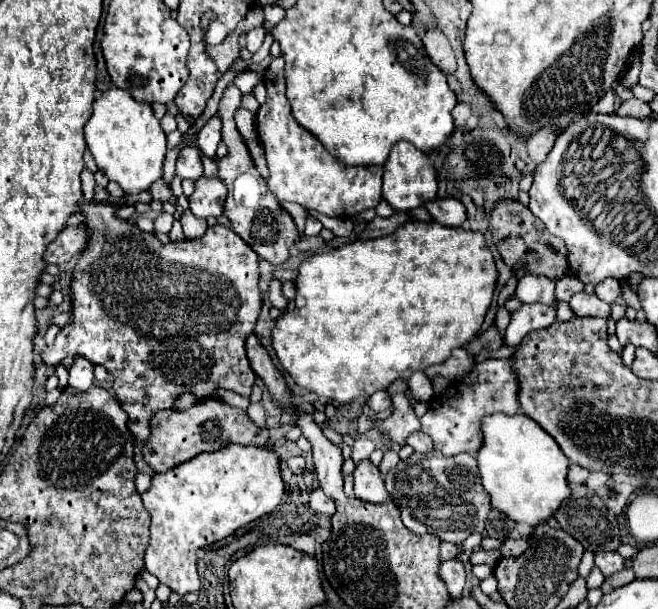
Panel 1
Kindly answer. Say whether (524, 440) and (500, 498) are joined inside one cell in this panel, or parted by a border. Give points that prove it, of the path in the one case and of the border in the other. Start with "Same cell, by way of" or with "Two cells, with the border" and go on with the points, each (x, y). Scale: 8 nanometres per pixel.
Same cell, by way of (517, 469)

